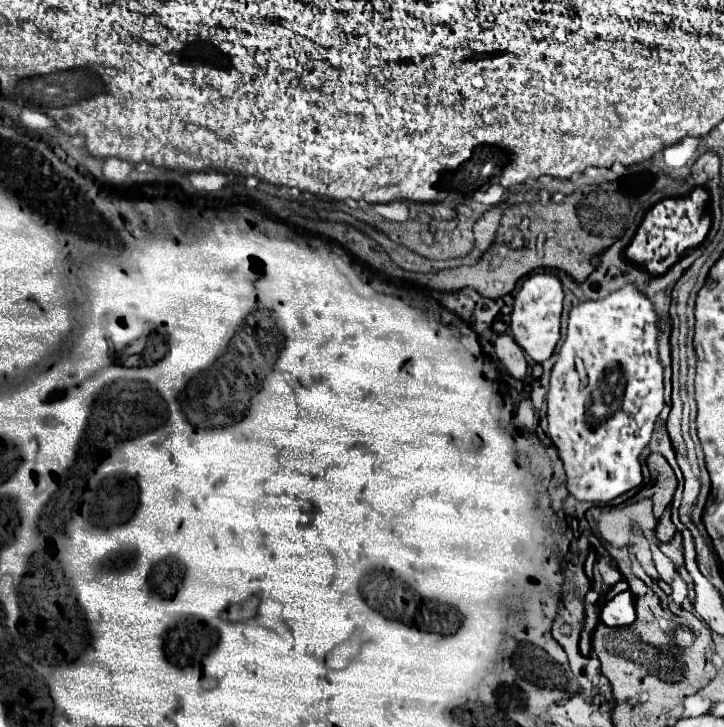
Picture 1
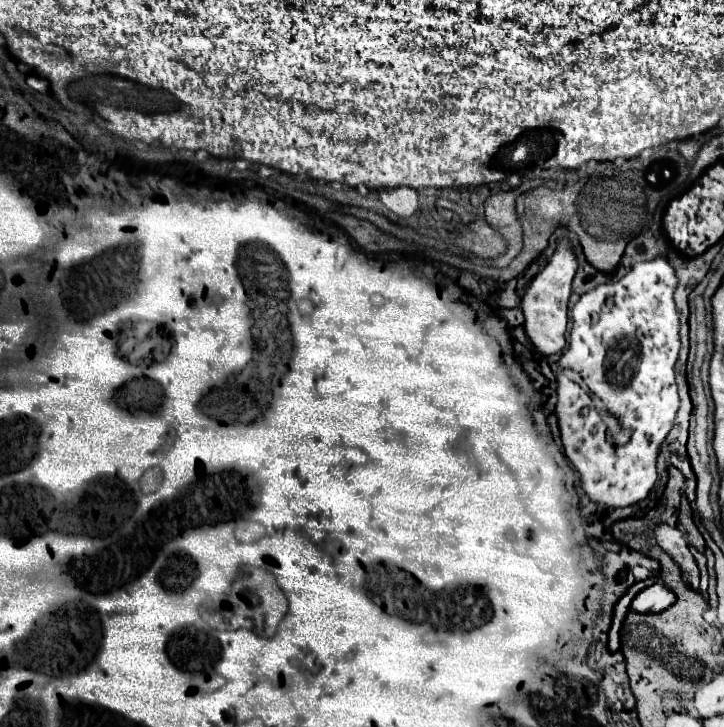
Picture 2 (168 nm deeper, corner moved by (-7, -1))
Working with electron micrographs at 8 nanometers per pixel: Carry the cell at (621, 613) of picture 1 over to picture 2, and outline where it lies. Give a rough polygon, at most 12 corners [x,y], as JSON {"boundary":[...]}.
{"boundary":[[664,583],[642,589],[630,603],[634,613],[658,613],[674,603]]}

